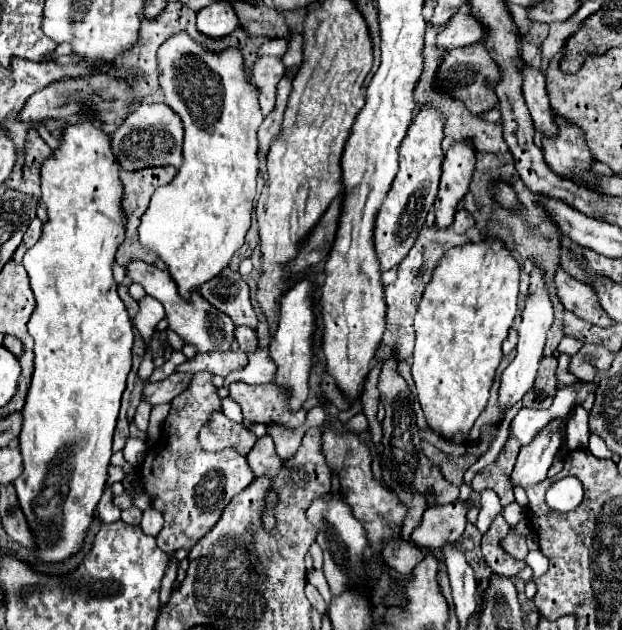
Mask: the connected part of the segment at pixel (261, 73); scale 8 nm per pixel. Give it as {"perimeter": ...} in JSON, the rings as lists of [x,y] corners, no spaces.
{"perimeter":[[[258,57],[252,69],[252,81],[260,87],[260,109],[264,117],[274,111],[276,87],[284,75],[286,67],[278,57]]]}

